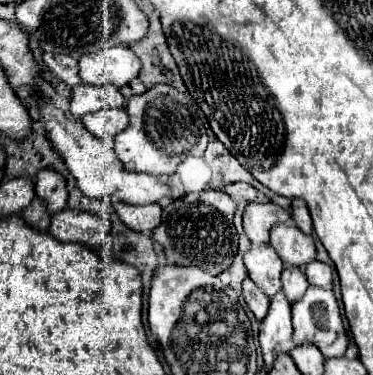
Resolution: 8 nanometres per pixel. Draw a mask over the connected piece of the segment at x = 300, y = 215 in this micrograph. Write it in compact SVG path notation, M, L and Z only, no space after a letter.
M294 198L290 210L292 210L292 220L294 220L294 224L296 224L304 234L312 234L312 218L310 218L310 212L308 212L306 202L300 200L300 198Z

